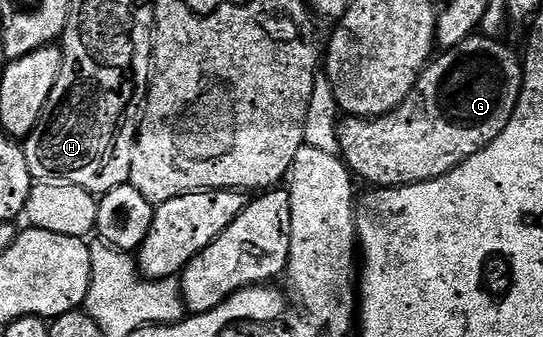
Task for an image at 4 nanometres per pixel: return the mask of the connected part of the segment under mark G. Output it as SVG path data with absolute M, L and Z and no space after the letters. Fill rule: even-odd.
M477 33L440 54L420 72L406 101L402 101L402 105L390 113L375 117L348 115L341 118L336 127L339 156L357 180L365 179L372 183L368 185L376 189L434 181L462 165L462 161L474 157L474 153L486 149L486 145L490 145L490 141L494 141L494 137L506 129L506 121L514 117L514 109L524 84L524 64L518 51L516 55L514 48L496 39L487 39L483 33Z

